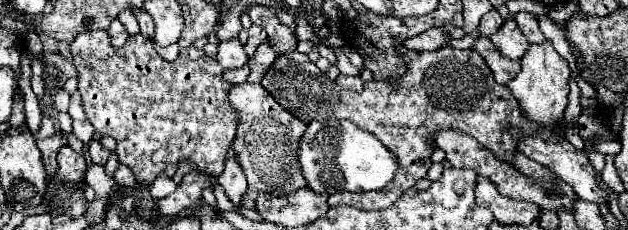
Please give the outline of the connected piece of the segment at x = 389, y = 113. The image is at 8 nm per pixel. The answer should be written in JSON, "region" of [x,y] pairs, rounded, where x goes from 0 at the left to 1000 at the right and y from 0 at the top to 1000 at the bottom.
{"region":[[[631,170],[626,187],[650,296],[624,352],[592,343],[580,361],[576,404],[538,378],[535,352],[525,352],[516,317],[510,317],[500,274],[471,274],[455,248],[439,248],[414,352],[414,370],[478,526],[561,526],[564,543],[592,578],[634,683],[634,752],[618,813],[570,848],[553,830],[532,839],[522,857],[525,891],[561,891],[570,909],[611,909],[624,891],[646,822],[659,813],[666,778],[678,770],[688,717],[685,665],[691,657],[691,596],[704,561],[729,561],[742,587],[752,587],[799,700],[812,700],[812,683],[822,665],[822,604],[803,570],[803,535],[822,535],[844,587],[847,570],[863,570],[860,543],[841,535],[841,517],[828,500],[825,448],[815,430],[809,378],[793,370],[764,239],[752,230],[748,213],[662,226],[635,200]]]}

